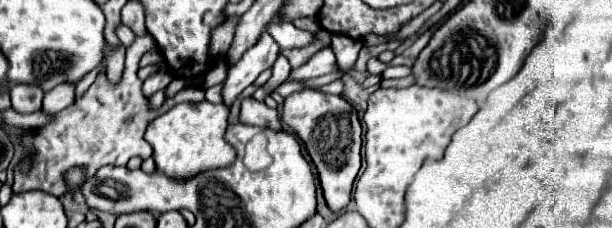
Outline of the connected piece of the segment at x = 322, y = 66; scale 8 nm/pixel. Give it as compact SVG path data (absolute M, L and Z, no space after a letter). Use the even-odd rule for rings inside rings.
M323 47L305 65L301 65L299 69L293 69L287 81L299 81L299 79L309 79L309 77L329 75L329 73L335 73L335 71L339 71L335 53L333 53L331 47Z

